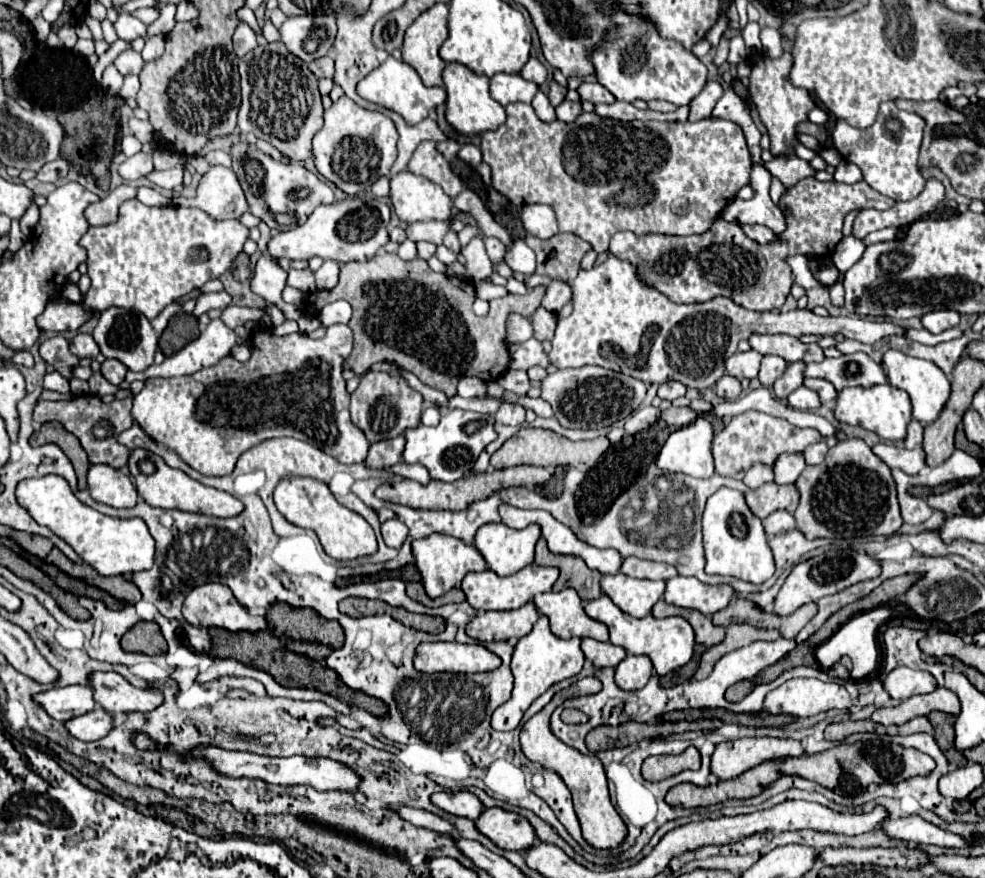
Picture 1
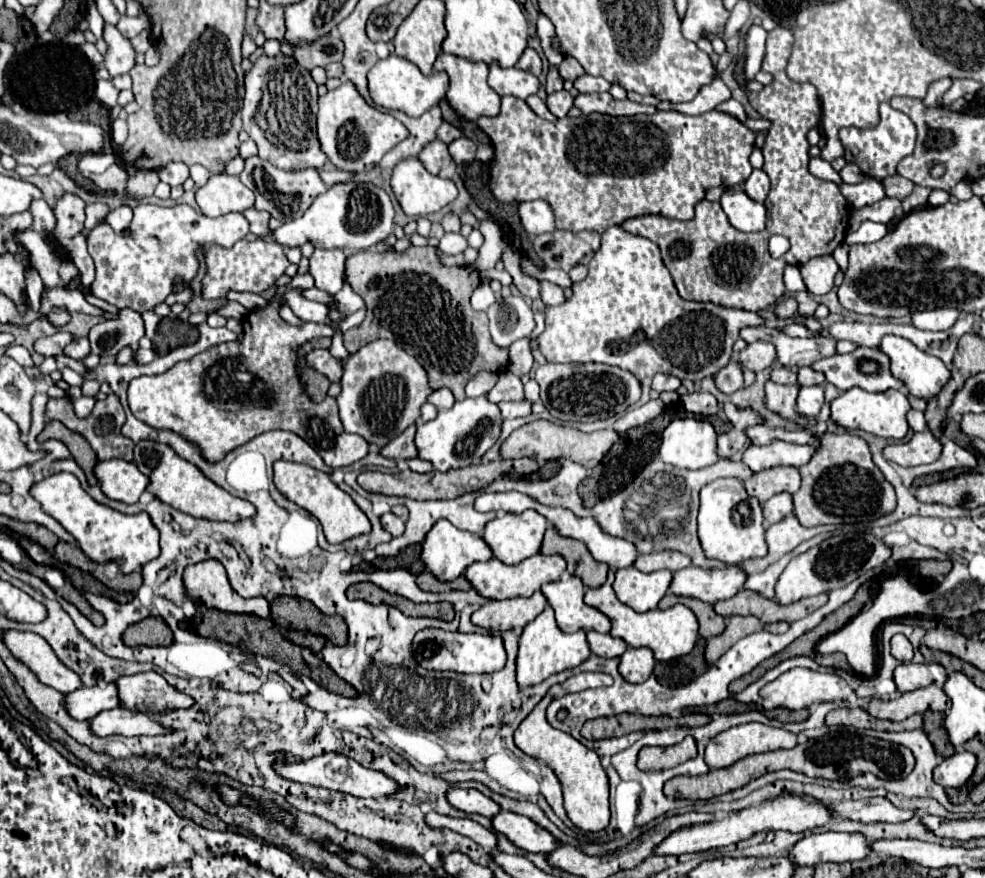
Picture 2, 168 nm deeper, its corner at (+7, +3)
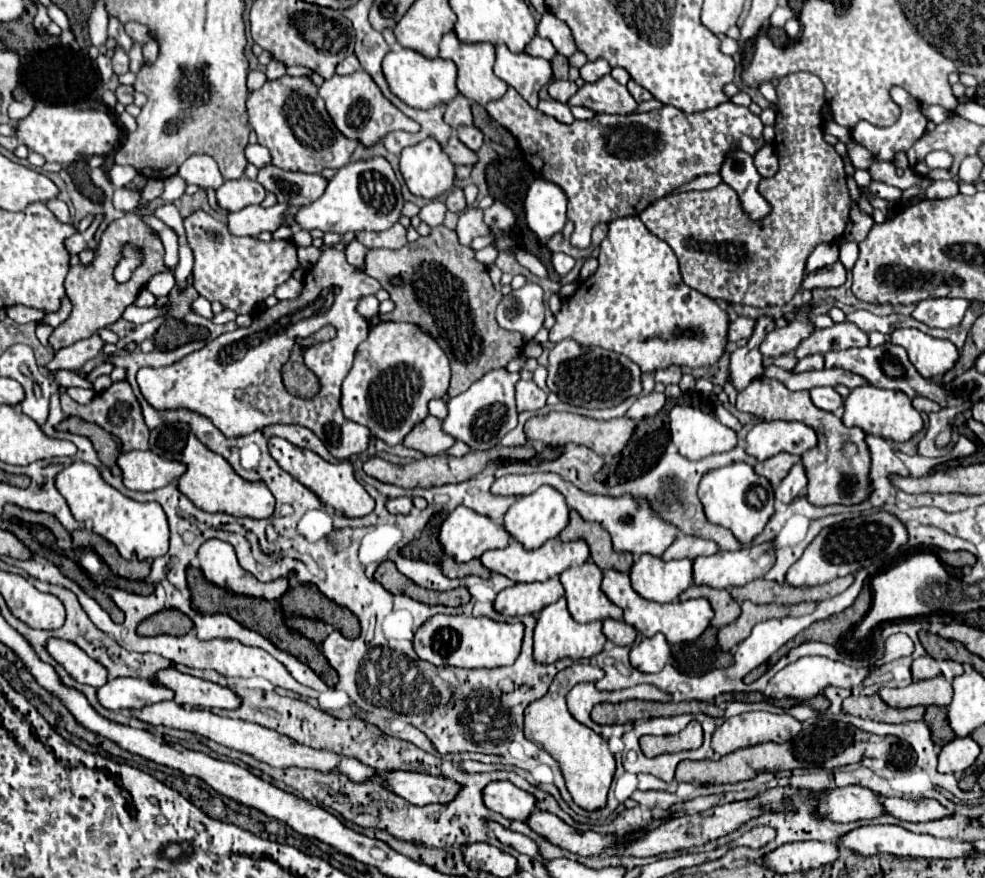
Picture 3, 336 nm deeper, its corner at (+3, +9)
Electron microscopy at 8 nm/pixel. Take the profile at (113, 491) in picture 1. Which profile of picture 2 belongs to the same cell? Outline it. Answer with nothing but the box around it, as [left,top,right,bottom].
[94,459,148,503]

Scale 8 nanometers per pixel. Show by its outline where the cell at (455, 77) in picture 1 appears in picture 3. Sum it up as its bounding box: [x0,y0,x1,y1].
[440,31,508,105]

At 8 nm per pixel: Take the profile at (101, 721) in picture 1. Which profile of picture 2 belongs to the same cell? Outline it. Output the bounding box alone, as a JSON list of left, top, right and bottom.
[88,707,170,737]

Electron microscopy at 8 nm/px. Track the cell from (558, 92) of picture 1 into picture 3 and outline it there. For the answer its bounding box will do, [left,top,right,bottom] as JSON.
[552,55,568,79]

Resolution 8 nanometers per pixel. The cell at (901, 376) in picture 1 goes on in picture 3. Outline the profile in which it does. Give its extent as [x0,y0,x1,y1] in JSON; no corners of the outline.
[890,329,958,379]

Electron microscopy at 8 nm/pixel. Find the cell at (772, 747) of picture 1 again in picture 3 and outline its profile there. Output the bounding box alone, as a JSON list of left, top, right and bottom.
[712,711,800,755]

